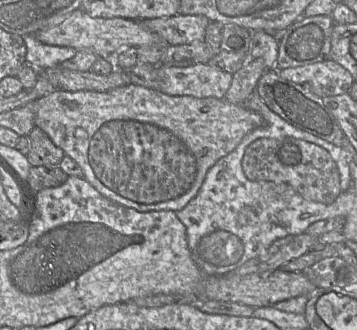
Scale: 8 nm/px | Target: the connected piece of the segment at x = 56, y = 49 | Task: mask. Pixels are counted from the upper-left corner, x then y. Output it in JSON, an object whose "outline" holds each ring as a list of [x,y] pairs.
{"outline":[[[25,35],[23,40],[27,48],[26,64],[36,68],[39,72],[60,65],[77,53],[77,50],[72,47],[46,45],[35,35]]]}

